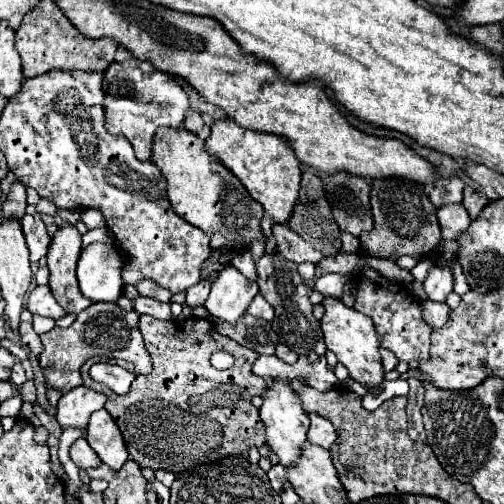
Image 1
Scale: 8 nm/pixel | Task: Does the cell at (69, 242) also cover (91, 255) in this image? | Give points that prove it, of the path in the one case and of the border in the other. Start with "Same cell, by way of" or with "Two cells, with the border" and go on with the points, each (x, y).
Two cells, with the border (82, 246), (81, 254), (79, 255), (79, 261), (77, 261), (76, 266), (78, 286), (81, 288), (81, 293), (86, 298), (92, 299), (94, 302)

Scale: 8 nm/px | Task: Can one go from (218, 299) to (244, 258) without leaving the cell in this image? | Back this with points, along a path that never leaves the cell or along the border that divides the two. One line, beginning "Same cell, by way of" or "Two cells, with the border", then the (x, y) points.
Two cells, with the border (230, 264), (236, 267), (244, 277), (247, 277), (250, 281), (257, 282)

